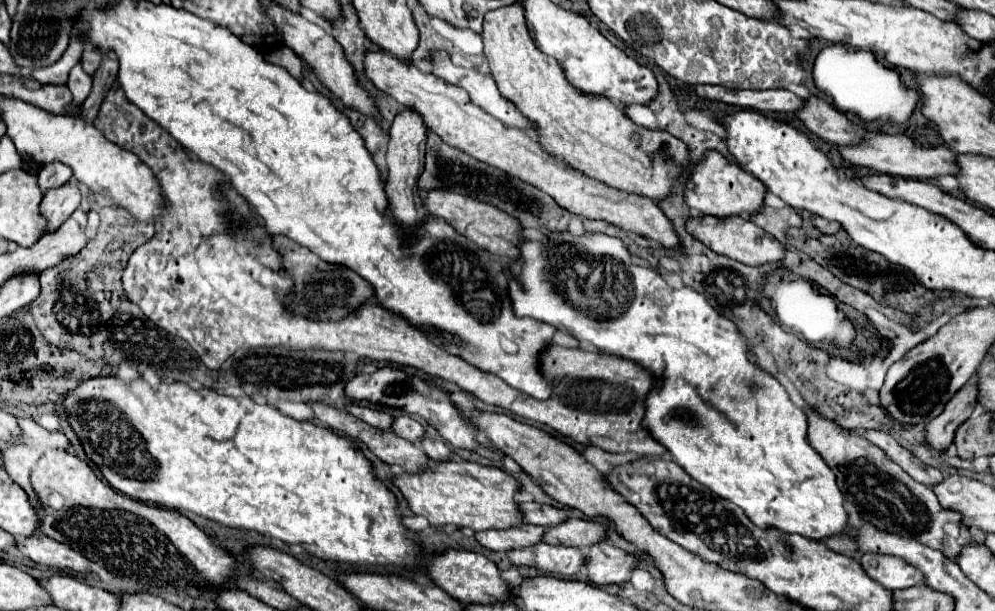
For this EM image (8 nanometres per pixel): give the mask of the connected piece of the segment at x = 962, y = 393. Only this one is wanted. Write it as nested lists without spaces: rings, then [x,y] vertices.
[[[974,383],[962,387],[944,411],[926,425],[926,445],[936,451],[946,451],[952,445],[956,429],[972,415],[978,399],[978,389]]]

